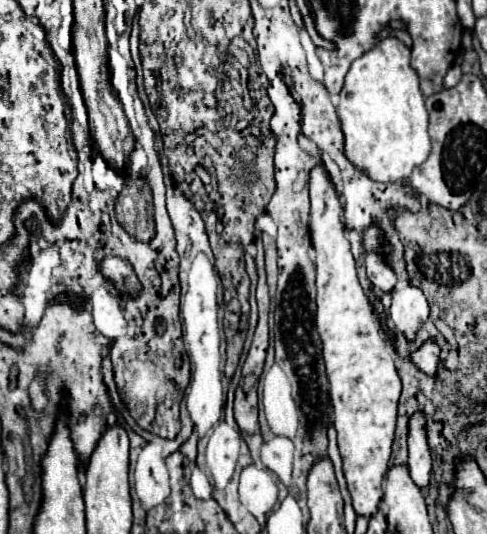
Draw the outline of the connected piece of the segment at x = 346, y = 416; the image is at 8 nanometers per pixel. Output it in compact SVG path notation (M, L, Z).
M316 166L310 174L310 232L312 232L312 246L316 251L316 330L322 338L322 356L326 364L326 374L330 382L330 398L332 398L332 420L338 432L338 448L344 462L344 476L348 482L348 490L352 494L356 514L372 516L378 510L382 500L382 480L388 470L390 448L394 440L394 426L396 426L396 406L402 390L400 376L396 372L394 360L386 350L382 340L382 328L378 318L374 316L368 298L362 292L356 276L356 264L350 254L350 242L346 240L346 228L342 224L342 204L330 182L326 170Z

